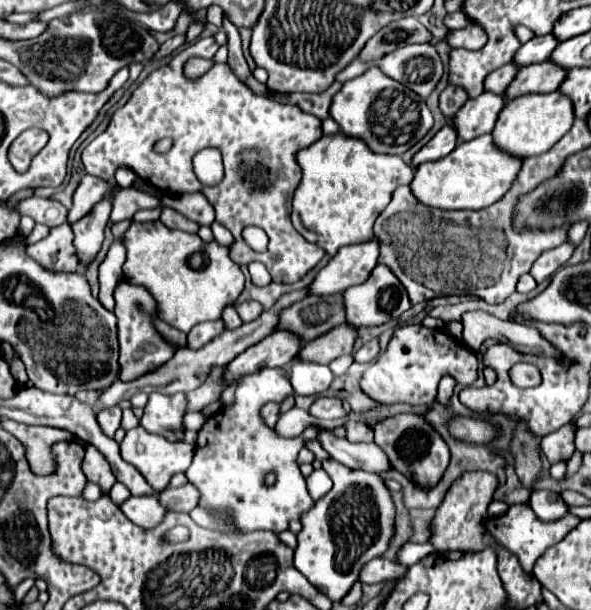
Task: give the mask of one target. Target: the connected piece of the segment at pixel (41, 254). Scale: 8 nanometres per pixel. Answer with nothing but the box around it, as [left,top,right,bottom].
[27,224,79,272]

